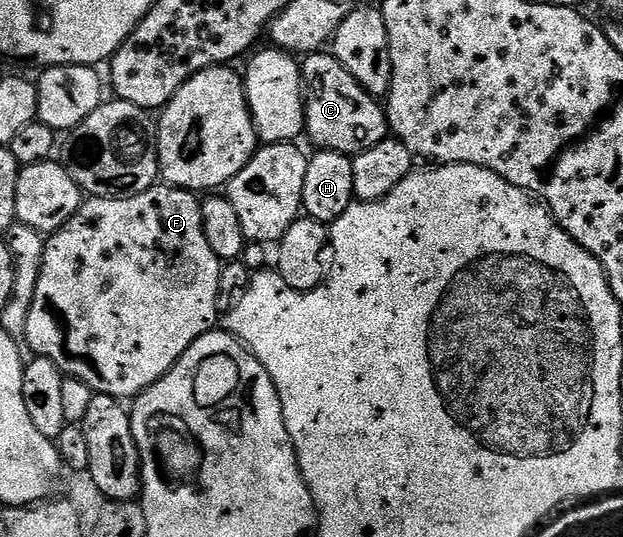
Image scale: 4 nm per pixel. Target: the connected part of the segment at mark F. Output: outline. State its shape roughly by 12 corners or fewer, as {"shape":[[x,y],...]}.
{"shape":[[199,197],[90,198],[26,337],[133,398],[215,331]]}

